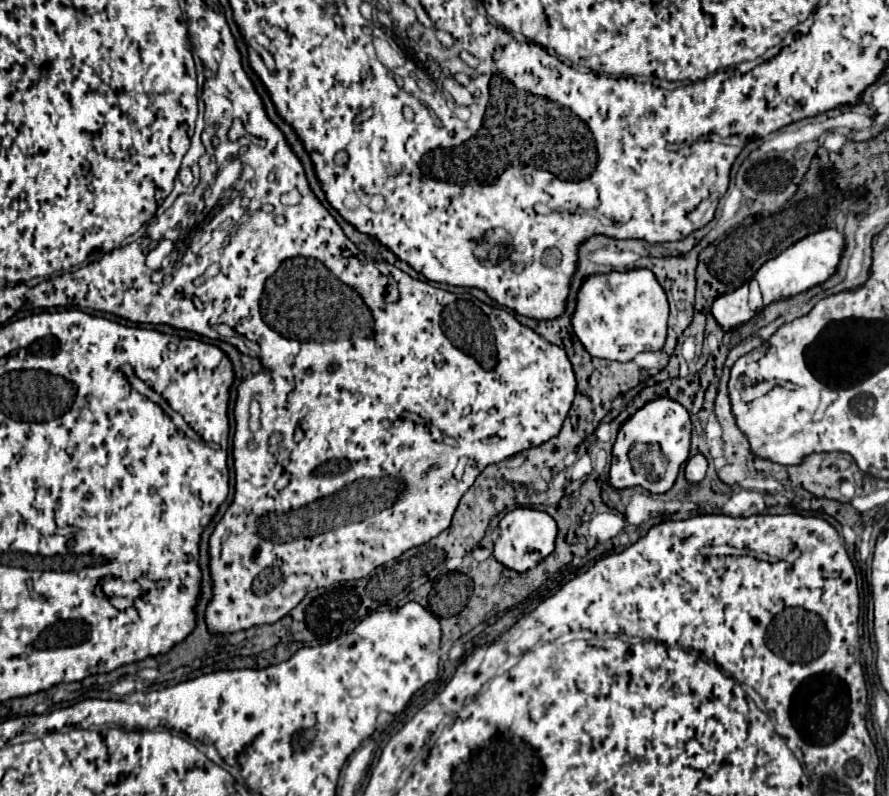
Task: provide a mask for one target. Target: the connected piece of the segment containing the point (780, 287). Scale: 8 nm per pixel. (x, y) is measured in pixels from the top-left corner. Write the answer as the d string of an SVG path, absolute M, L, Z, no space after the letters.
M820 230L812 236L806 236L804 240L796 242L792 248L784 250L774 260L766 262L764 268L760 268L760 272L754 276L760 284L760 290L762 290L762 296L764 296L764 306L778 302L778 300L792 298L800 292L806 292L810 288L826 282L830 276L834 276L836 268L840 264L840 258L842 258L844 244L846 244L846 240L844 240L842 232Z

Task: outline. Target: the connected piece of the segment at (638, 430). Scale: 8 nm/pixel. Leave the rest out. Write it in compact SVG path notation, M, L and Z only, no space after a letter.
M658 398L648 402L630 420L626 420L618 432L612 450L610 484L618 490L642 486L652 494L668 492L676 482L680 466L690 456L690 432L690 414L682 404L670 398Z

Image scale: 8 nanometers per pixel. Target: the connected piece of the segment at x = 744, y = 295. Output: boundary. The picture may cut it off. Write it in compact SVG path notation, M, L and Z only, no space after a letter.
M744 284L744 288L716 298L712 306L712 316L722 330L734 330L746 324L752 318L752 310L748 308L748 286Z

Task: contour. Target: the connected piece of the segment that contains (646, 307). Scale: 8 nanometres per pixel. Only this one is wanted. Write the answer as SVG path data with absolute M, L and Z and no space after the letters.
M642 268L590 276L582 284L580 294L572 326L588 354L606 360L630 362L640 352L656 352L664 348L668 330L668 300L650 270Z

